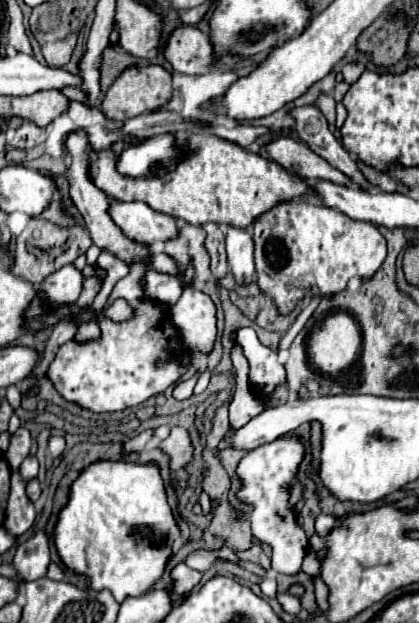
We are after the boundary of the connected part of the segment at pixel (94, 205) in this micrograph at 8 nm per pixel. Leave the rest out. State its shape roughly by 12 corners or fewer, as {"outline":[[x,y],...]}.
{"outline":[[68,133],[70,197],[94,245],[130,265],[184,279],[166,253],[124,237],[108,195],[88,177],[90,141]]}

